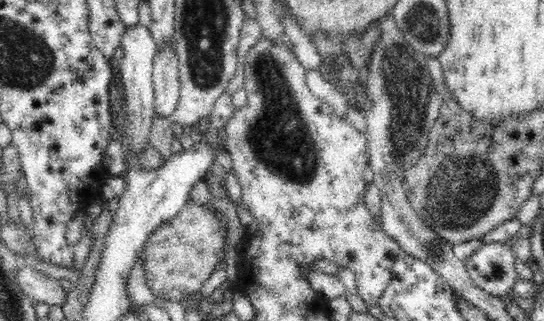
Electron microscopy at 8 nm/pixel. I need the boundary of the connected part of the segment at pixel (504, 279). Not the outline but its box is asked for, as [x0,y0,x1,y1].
[465,239,518,297]

